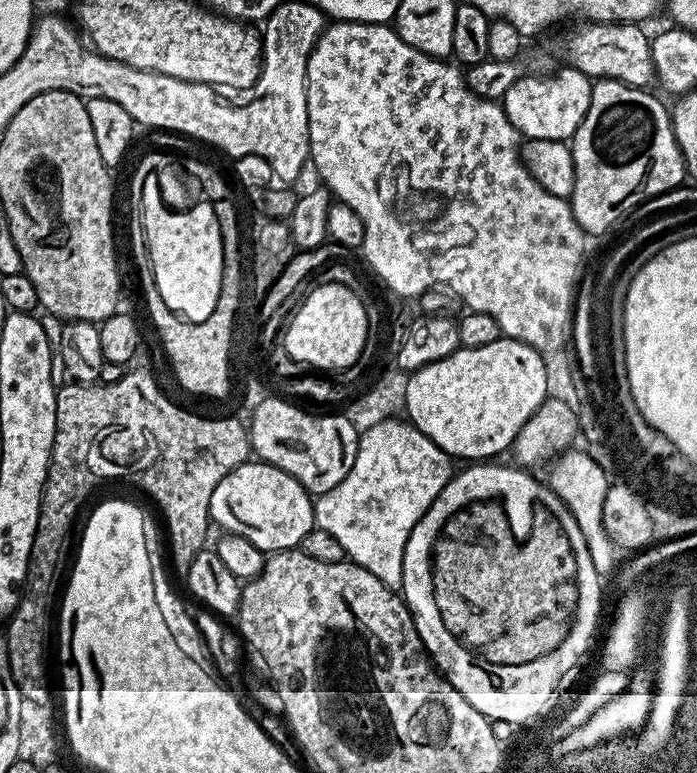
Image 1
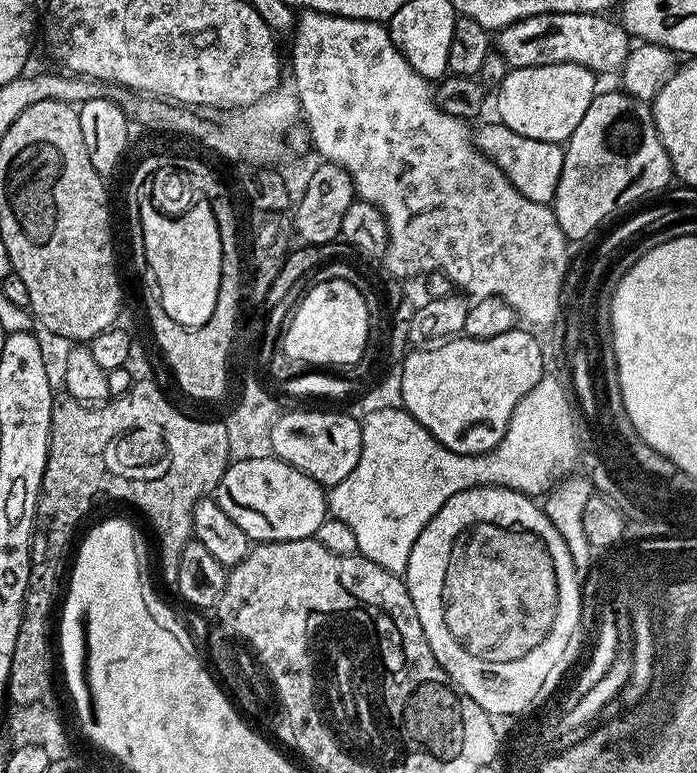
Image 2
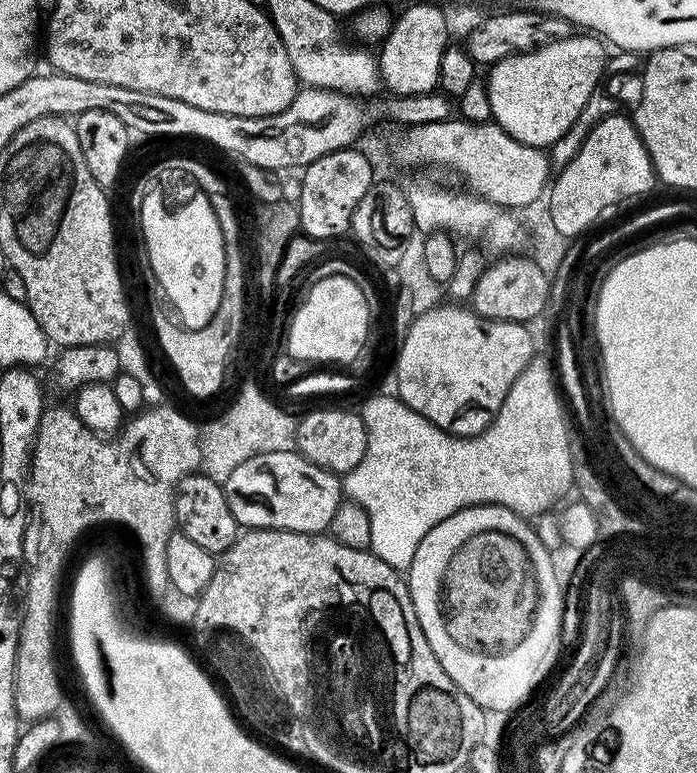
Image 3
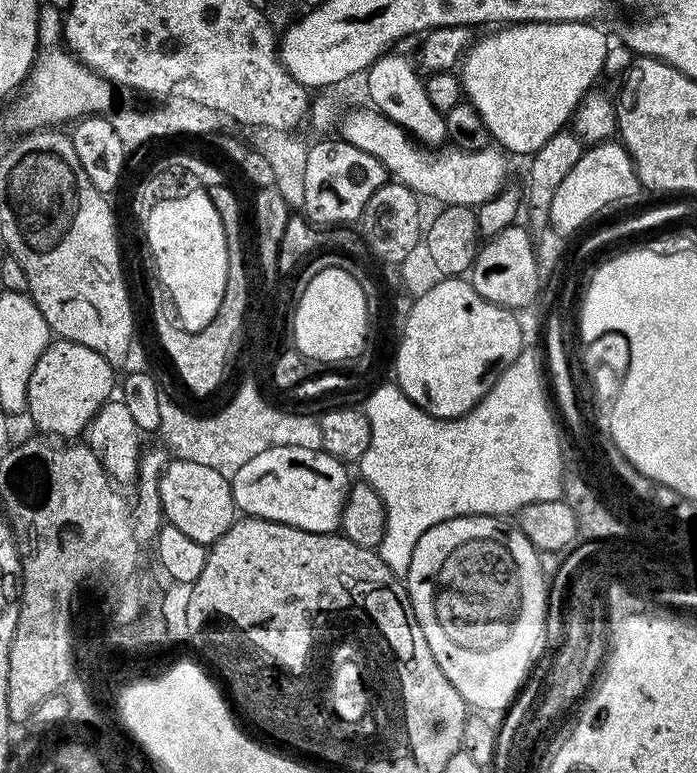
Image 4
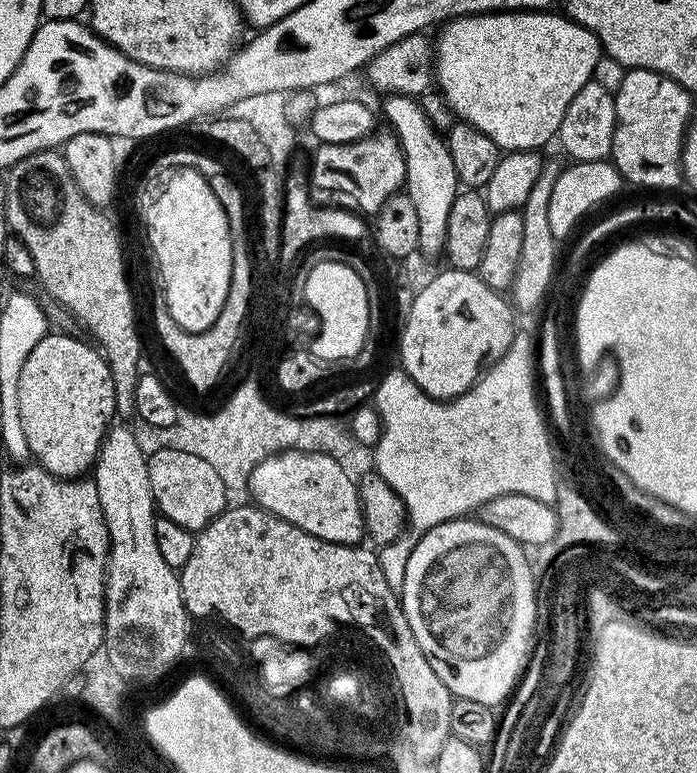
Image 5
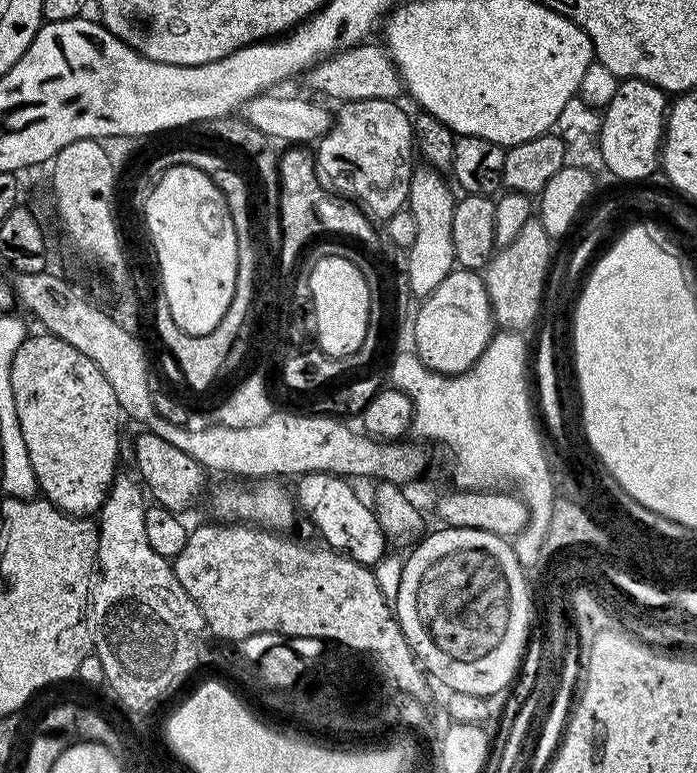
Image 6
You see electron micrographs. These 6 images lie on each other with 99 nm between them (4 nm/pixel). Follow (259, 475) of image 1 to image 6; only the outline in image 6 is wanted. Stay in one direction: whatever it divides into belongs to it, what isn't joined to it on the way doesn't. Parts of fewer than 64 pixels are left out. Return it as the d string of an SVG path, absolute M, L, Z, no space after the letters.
M309 472L299 477L294 484L294 496L298 508L312 519L314 527L327 547L343 552L354 562L375 566L383 560L389 551L388 539L382 534L382 526L378 526L378 518L372 513L367 503L360 501L360 496L351 488L347 479L332 476L329 472Z

